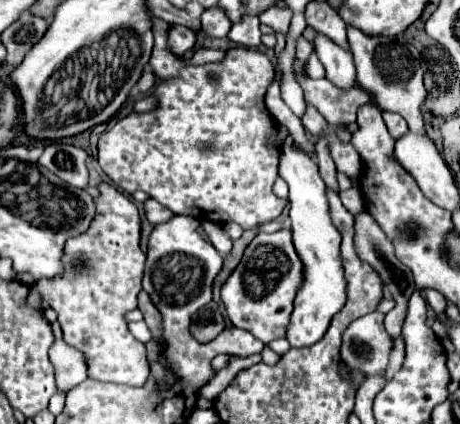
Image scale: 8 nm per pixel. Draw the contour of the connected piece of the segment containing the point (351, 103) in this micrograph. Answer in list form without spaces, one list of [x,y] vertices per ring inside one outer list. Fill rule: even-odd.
[[[295,58],[293,62],[295,80],[303,88],[305,102],[313,106],[331,126],[343,126],[355,122],[357,108],[369,102],[369,96],[359,88],[341,90],[331,86],[329,80],[313,80],[303,72],[303,62]]]

